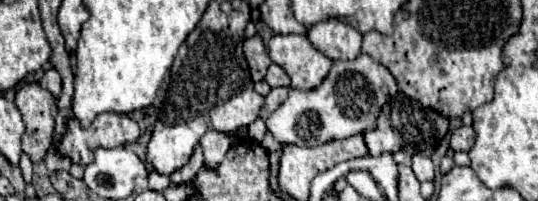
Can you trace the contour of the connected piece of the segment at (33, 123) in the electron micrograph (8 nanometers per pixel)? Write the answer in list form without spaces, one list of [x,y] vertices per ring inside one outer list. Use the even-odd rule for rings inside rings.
[[[24,84],[16,92],[16,108],[22,114],[26,132],[22,136],[22,150],[34,164],[42,162],[52,146],[56,98],[40,84]]]

